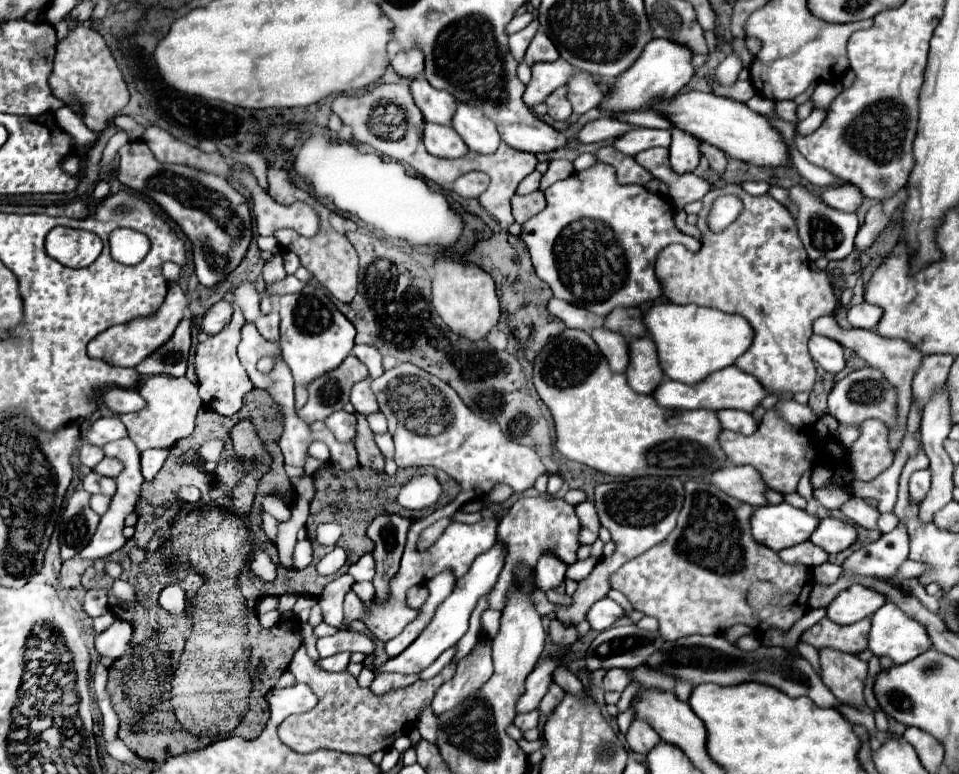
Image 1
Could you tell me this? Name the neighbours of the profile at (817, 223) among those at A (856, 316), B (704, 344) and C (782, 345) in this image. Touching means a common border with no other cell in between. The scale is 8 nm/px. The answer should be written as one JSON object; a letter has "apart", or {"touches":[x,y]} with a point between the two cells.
{"A":"apart","B":"apart","C":{"touches":[801,241]}}

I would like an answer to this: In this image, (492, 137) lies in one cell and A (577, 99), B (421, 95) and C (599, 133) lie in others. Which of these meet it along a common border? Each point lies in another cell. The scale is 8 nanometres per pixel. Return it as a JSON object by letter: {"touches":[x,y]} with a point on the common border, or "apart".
{"A":"apart","B":{"touches":[454,112]},"C":"apart"}

